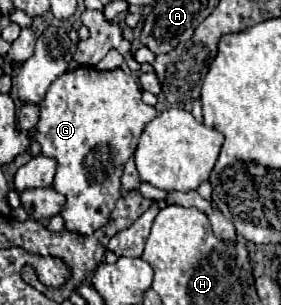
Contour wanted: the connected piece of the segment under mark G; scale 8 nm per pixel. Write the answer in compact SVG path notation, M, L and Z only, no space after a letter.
M88 66L58 76L38 106L40 120L34 138L40 142L42 154L58 162L52 188L66 198L64 210L60 212L64 228L90 236L104 224L110 224L114 204L120 198L124 164L136 152L146 124L158 112L142 102L136 76L120 68L98 72Z

